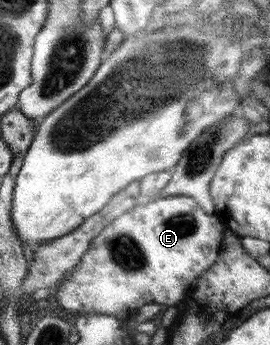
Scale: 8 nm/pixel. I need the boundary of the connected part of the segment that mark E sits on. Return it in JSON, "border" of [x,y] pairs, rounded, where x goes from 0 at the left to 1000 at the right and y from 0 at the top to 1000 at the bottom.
{"border":[[[704,568],[522,580],[337,696],[307,748],[207,832],[211,893],[241,910],[396,910],[463,933],[485,930],[541,881],[656,890],[719,814],[800,759],[826,701],[822,664],[833,655],[800,623],[763,620]]]}

